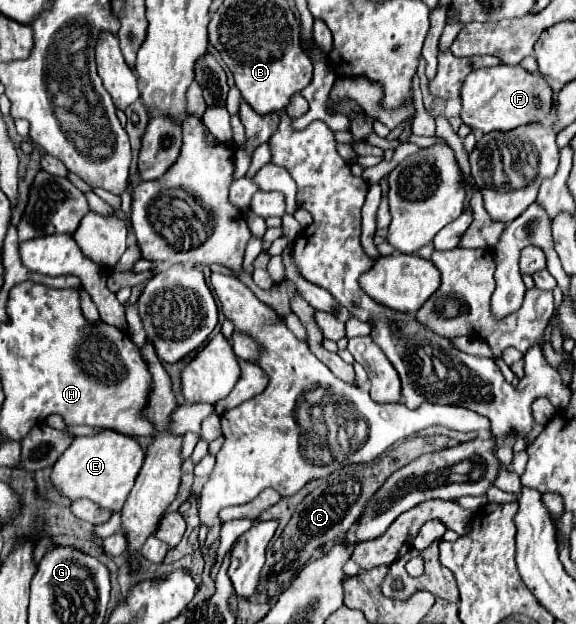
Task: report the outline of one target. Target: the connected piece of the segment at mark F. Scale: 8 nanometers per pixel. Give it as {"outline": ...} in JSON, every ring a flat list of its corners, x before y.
{"outline":[[491,66,473,70,461,88,461,120,473,130,493,132,493,130,513,130,525,124,543,122,553,108,553,88,541,74,529,74,523,66]]}

